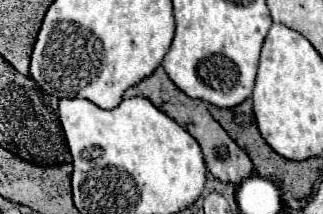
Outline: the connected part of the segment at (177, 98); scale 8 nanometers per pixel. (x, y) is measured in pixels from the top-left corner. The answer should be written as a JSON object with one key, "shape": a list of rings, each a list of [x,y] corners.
{"shape":[[[158,67],[150,77],[142,79],[138,85],[130,87],[124,97],[136,97],[136,95],[142,95],[146,99],[150,99],[160,111],[164,111],[170,119],[174,119],[180,127],[184,127],[202,147],[202,153],[204,153],[204,161],[206,161],[206,167],[208,171],[224,181],[224,183],[234,183],[238,185],[242,179],[250,177],[254,173],[254,167],[252,167],[252,161],[250,157],[228,137],[228,133],[220,127],[220,123],[210,115],[210,111],[206,109],[206,105],[200,101],[200,99],[190,99],[188,95],[184,95],[174,83],[172,79],[166,75],[166,71],[162,67]]]}

